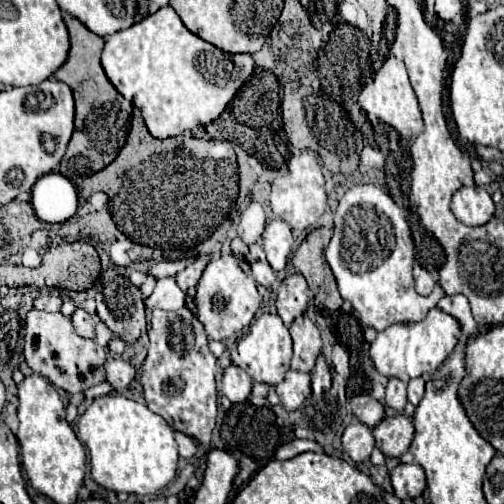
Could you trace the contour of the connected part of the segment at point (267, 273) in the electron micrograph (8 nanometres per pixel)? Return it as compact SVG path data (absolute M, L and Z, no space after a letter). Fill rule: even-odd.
M256 259L254 265L252 265L252 271L254 271L254 277L256 277L256 273L258 273L258 277L264 277L264 279L266 279L266 281L264 281L264 287L270 287L270 285L276 281L276 273L270 269L268 261ZM268 283L270 283L270 285L268 285Z

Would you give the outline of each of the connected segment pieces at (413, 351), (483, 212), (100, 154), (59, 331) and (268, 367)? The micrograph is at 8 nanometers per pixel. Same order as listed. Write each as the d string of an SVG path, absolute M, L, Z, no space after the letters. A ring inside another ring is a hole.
M434 307L428 311L424 321L394 323L388 329L380 331L370 347L370 357L382 375L398 377L400 381L408 383L412 377L434 373L444 363L444 359L454 351L460 335L460 323L452 315Z
M472 185L462 187L452 195L450 209L464 225L478 227L490 221L490 217L494 215L494 201L484 185Z
M64 13L64 23L70 33L70 55L66 63L54 73L54 77L62 83L68 83L74 101L76 101L76 121L74 121L74 135L70 139L68 151L60 161L60 173L68 177L74 185L78 185L84 177L90 177L110 165L118 151L126 143L126 135L130 129L130 107L132 103L126 101L116 87L108 81L102 65L100 53L104 47L104 39L92 33L86 25L82 25L76 17Z
M38 309L28 313L24 327L24 357L32 371L40 373L52 385L68 393L82 393L84 389L102 383L106 377L106 351L92 339L78 337L70 325L70 319L62 313L46 313Z
M262 313L252 325L250 333L240 339L236 345L238 355L232 355L232 363L242 367L254 381L266 383L266 385L278 385L282 381L284 373L290 369L290 359L292 359L292 337L288 329L284 327L282 319L272 313Z

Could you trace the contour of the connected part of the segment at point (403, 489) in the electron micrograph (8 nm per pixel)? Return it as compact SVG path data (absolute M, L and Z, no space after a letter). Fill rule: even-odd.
M400 463L396 469L390 473L394 495L398 499L414 499L424 493L426 489L426 479L424 479L424 469L420 465L408 465Z

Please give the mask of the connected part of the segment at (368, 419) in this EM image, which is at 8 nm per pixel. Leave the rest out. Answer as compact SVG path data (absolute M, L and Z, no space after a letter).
M367 393L354 397L350 401L350 405L352 405L352 411L354 411L356 419L362 421L364 425L368 425L370 429L376 427L384 419L384 405Z

